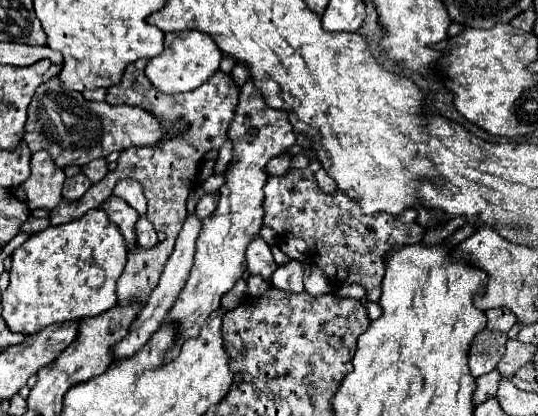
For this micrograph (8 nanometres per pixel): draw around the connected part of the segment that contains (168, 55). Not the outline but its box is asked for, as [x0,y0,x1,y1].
[145,30,221,94]

